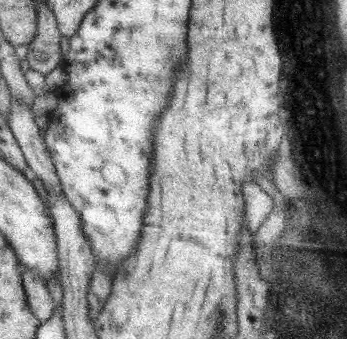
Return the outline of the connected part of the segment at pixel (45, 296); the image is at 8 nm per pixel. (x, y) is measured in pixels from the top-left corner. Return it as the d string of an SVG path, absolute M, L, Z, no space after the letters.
M27 269L23 274L28 292L28 307L41 323L50 320L55 312L54 300L47 288L42 275Z

